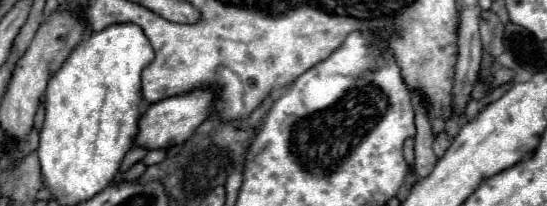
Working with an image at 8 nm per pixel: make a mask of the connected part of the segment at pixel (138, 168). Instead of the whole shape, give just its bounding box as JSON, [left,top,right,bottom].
[120,161,146,181]

